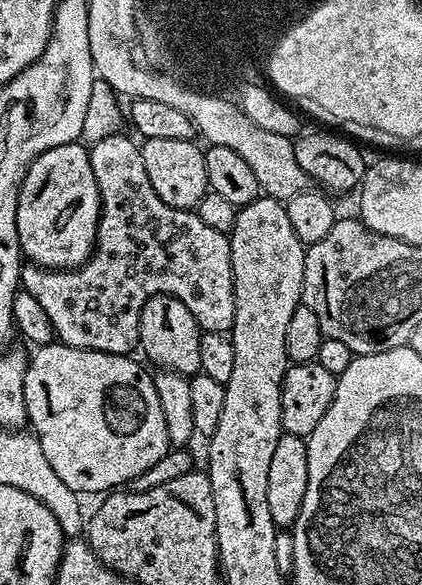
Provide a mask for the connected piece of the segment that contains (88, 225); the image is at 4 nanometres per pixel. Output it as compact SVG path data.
M84 144L51 147L31 163L19 191L17 230L21 252L32 264L43 269L78 269L93 255L100 218L101 196Z

